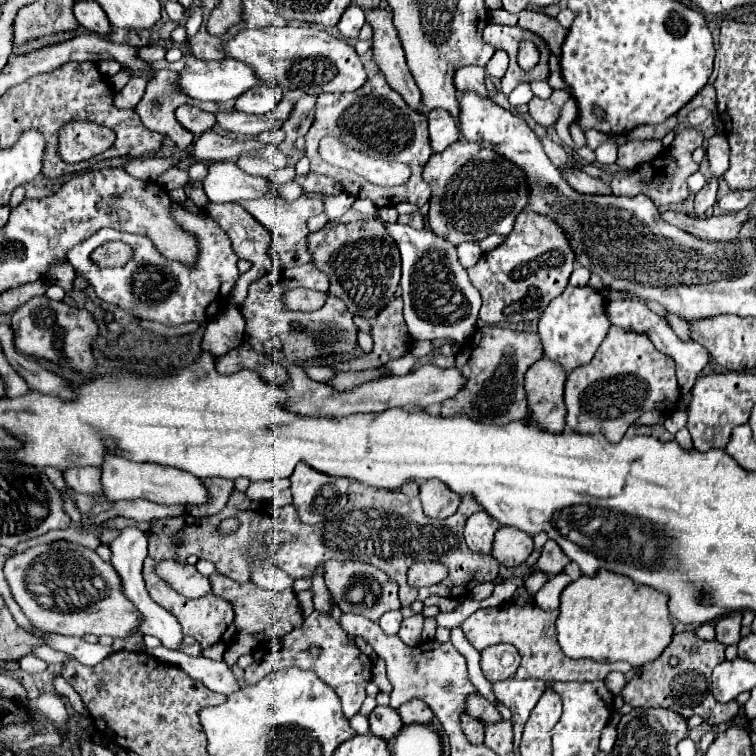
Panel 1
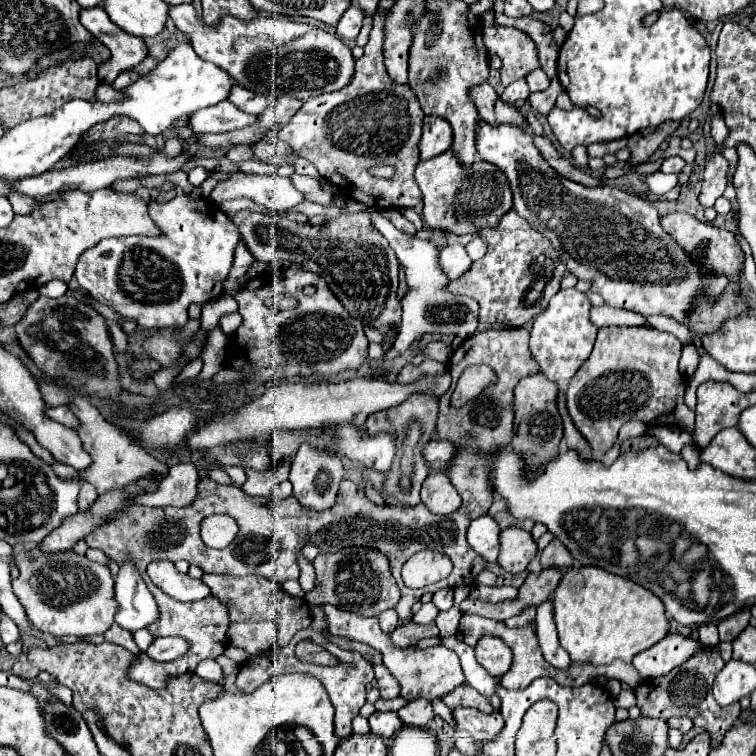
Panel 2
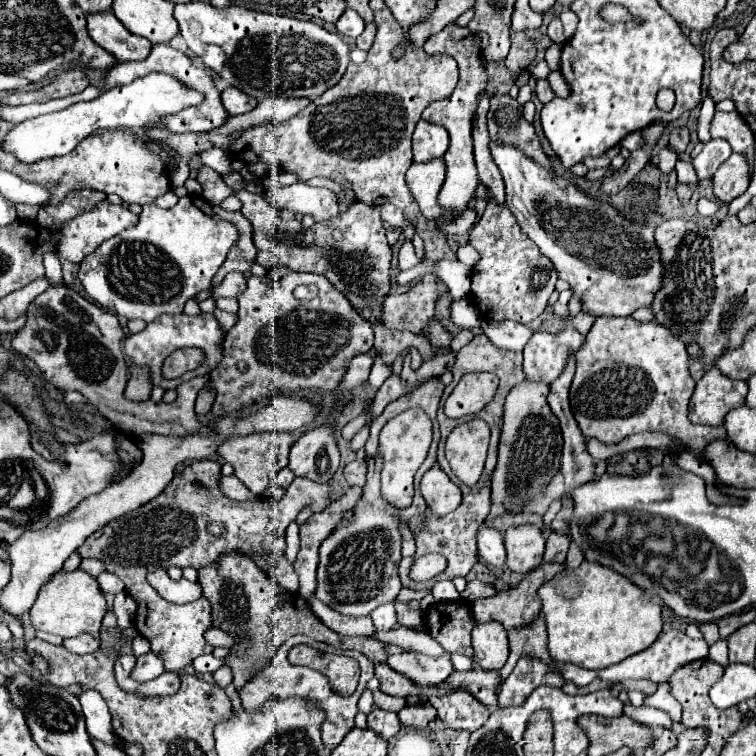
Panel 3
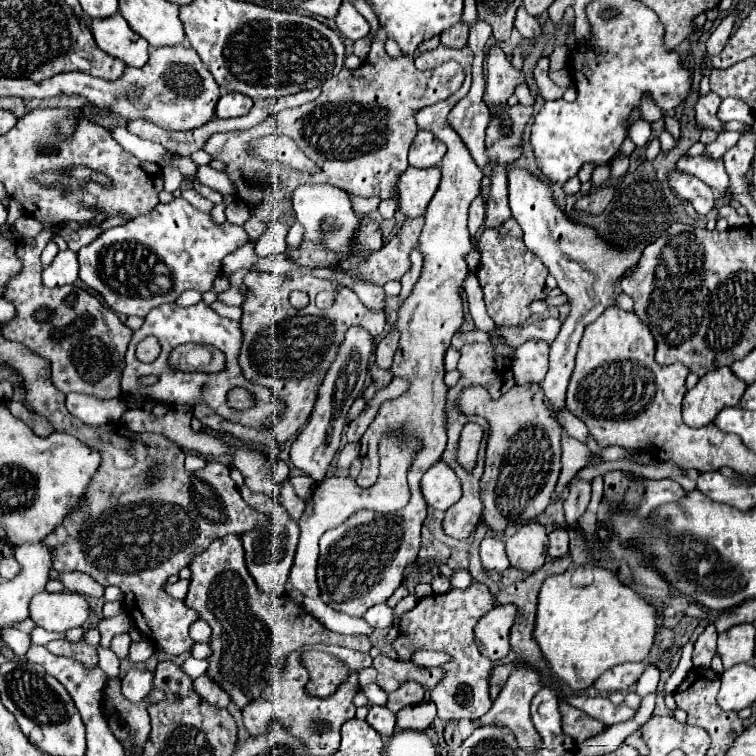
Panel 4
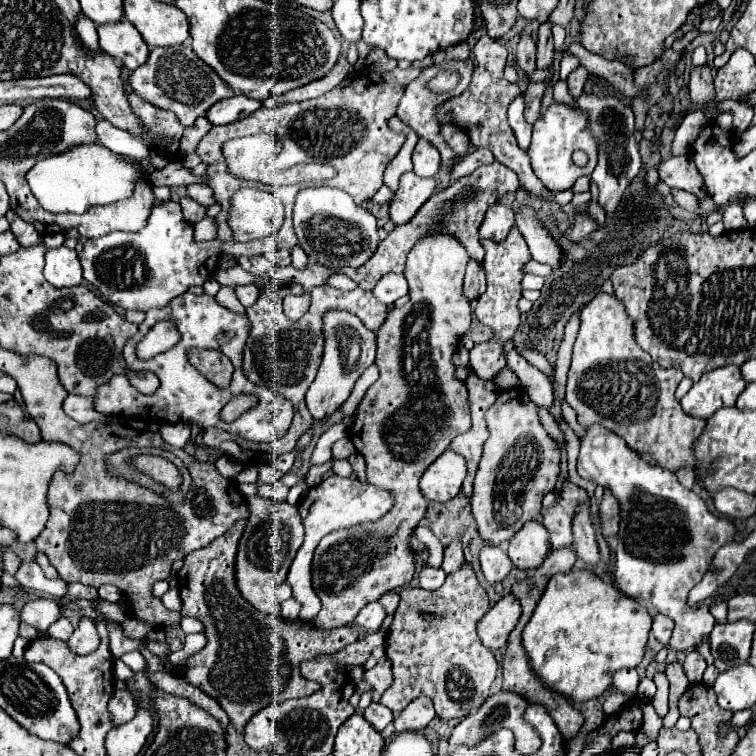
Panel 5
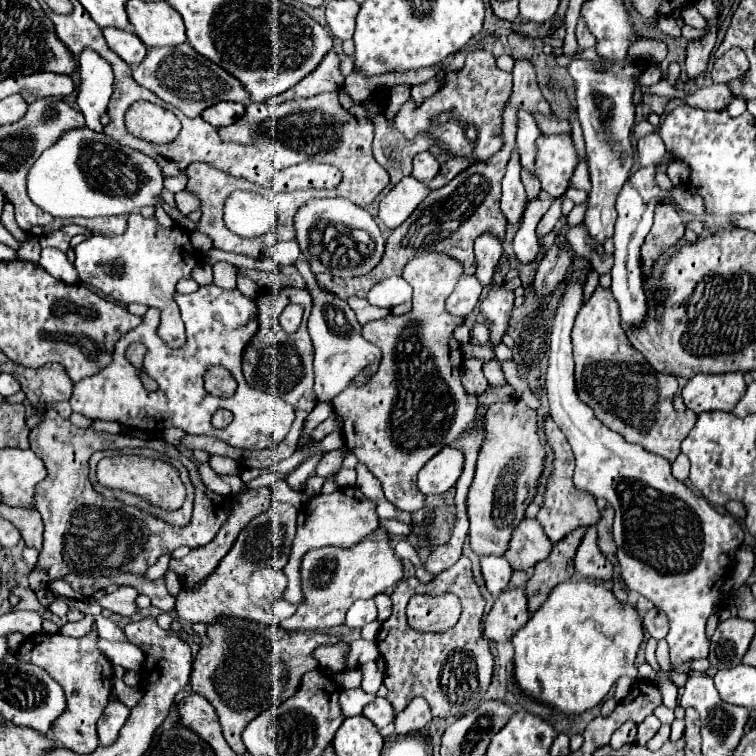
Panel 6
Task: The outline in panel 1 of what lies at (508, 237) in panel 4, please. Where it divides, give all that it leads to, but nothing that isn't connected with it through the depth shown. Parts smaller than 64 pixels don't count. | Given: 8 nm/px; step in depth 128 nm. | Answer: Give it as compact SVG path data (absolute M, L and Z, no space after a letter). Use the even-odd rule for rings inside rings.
M522 210L506 240L498 248L482 254L480 260L468 268L472 286L476 286L482 296L480 320L500 324L538 318L550 300L564 292L572 270L574 252L560 226L546 216Z

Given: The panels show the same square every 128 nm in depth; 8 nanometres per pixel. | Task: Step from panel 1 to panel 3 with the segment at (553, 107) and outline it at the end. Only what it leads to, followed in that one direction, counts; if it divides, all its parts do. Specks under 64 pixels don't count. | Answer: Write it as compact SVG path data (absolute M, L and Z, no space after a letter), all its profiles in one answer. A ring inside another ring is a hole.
M544 78L536 82L536 90L534 90L534 92L536 92L536 96L538 96L538 100L540 100L542 104L550 102L550 100L556 96L556 94L554 94L554 90L550 88L550 82L548 82L548 80L544 80Z

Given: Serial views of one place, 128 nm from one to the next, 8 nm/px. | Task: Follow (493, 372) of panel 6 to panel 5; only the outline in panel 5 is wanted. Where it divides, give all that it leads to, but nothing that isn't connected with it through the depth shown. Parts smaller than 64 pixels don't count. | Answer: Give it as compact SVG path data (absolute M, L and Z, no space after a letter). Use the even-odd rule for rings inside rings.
M502 369L495 377L495 384L500 388L501 391L506 391L513 387L519 386L519 381L516 375L509 369Z

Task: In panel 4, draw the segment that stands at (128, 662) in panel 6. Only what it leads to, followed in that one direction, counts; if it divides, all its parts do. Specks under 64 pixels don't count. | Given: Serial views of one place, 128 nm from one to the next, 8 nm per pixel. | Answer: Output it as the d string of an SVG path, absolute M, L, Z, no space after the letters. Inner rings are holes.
M138 642L138 644L132 644L130 650L128 650L128 658L136 664L136 662L144 662L152 656L152 644L150 642Z

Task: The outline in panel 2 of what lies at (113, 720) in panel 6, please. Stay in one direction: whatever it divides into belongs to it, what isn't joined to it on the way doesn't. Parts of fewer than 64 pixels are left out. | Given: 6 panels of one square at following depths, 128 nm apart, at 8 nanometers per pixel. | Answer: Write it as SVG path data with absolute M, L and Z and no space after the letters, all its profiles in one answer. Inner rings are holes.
M170 636L170 638L156 638L150 648L146 650L146 656L154 662L170 662L176 660L178 656L182 656L188 650L188 642L184 638L178 636Z

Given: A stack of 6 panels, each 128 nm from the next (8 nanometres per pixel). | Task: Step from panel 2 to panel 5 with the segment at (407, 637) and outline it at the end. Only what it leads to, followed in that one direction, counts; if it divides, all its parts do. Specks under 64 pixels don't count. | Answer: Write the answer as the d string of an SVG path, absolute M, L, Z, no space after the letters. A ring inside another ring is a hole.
M238 520L224 536L216 538L212 544L208 544L202 550L194 550L184 558L184 566L178 572L178 588L180 588L180 598L182 598L182 612L188 616L198 618L204 624L204 634L208 638L208 644L204 650L198 654L186 658L186 680L192 682L192 686L200 688L208 696L212 696L228 714L230 724L236 728L236 732L242 732L246 722L266 708L268 704L284 702L290 698L300 698L308 694L308 680L302 680L300 676L300 664L304 660L312 660L322 654L330 652L340 652L340 648L346 648L358 638L358 630L350 626L334 628L334 630L316 630L308 622L288 622L282 618L266 616L258 610L254 610L244 598L240 598L236 584L234 584L234 556L238 548L238 540L244 532L246 520Z

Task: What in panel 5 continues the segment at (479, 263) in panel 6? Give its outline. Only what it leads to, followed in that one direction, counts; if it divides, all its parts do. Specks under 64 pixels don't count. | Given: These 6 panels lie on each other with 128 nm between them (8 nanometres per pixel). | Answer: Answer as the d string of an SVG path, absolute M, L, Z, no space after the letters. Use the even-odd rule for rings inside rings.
M494 204L480 226L480 238L490 240L504 240L508 236L510 228L514 226L514 212L504 204Z

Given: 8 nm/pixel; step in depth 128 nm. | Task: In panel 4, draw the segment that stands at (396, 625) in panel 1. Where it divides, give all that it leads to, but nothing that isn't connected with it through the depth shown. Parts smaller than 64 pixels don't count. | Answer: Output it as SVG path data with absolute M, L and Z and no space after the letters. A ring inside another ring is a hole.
M376 604L376 606L368 608L368 612L364 614L364 620L372 628L390 628L392 626L392 608L388 608L388 604Z

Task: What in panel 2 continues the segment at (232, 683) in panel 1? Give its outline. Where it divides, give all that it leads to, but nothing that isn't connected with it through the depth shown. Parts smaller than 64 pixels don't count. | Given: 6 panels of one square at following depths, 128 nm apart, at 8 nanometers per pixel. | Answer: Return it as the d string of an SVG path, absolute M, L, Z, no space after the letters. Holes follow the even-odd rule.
M202 660L196 668L196 674L208 682L220 682L222 680L222 668L218 666L216 660Z

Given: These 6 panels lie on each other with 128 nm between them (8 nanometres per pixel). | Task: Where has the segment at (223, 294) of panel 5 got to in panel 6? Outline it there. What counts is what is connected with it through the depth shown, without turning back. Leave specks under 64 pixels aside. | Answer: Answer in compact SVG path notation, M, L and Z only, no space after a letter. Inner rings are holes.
M218 262L212 266L214 268L214 284L220 288L234 288L236 284L236 268L230 266L228 262Z

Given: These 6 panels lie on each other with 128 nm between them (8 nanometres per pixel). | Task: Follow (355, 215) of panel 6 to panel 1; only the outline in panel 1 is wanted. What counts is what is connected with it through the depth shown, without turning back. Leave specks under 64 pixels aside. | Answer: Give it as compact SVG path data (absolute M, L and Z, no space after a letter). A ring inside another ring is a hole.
M214 162L202 184L210 202L256 200L268 190L266 178L246 174L234 162ZM290 180L286 184L274 184L272 188L276 188L276 194L282 198L282 200L296 200L303 194L303 190L295 180Z

